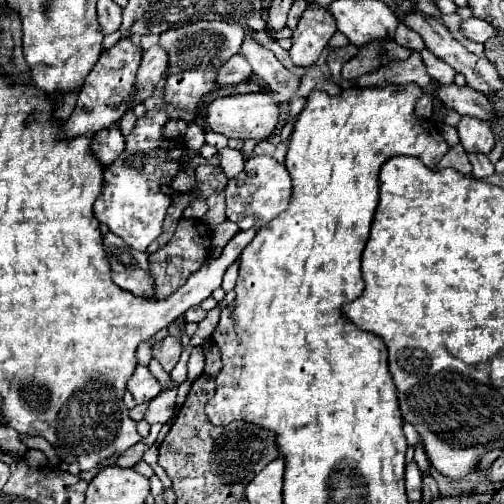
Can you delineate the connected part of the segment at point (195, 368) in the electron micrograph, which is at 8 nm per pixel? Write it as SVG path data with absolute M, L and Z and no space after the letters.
M195 347L191 357L189 357L189 363L187 363L187 379L193 383L201 373L203 373L203 367L205 367L205 349L203 347Z

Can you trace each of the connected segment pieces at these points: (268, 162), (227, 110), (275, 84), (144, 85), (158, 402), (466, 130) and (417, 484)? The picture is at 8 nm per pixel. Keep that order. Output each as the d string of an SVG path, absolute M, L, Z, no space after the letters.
M257 155L257 157L251 157L245 163L245 169L227 183L225 195L227 195L229 221L237 223L239 229L265 227L271 219L275 219L279 213L283 213L289 207L291 177L283 163L277 163L269 155Z
M249 93L249 95L229 95L219 97L207 107L207 123L215 133L223 133L225 137L239 139L257 139L263 141L273 135L279 121L279 107L267 93Z
M245 39L241 53L251 63L253 73L257 73L273 93L283 95L287 99L291 99L297 93L301 79L297 75L293 75L289 69L285 69L271 51L263 49L261 45L257 45L251 39Z
M153 45L143 53L143 61L137 73L137 95L131 107L135 107L137 103L143 103L153 93L165 69L167 69L167 51L161 45Z
M169 389L159 393L155 399L151 399L145 411L145 421L167 423L175 415L175 397L177 397L177 389Z
M461 117L461 121L457 123L457 131L467 153L489 153L495 145L493 131L483 119Z
M407 461L405 465L405 485L407 485L407 499L421 501L421 471L415 461Z

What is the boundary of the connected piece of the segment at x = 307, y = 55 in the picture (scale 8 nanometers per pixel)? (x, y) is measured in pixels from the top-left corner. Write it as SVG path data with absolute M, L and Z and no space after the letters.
M309 5L293 31L293 47L289 51L293 63L305 69L311 67L335 31L335 19L327 9Z

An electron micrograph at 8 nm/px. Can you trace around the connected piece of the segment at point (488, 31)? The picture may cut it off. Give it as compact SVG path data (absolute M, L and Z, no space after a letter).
M469 17L469 19L463 19L463 21L461 21L461 33L463 33L467 39L475 41L475 43L485 43L485 41L495 33L495 27L489 25L487 21Z

